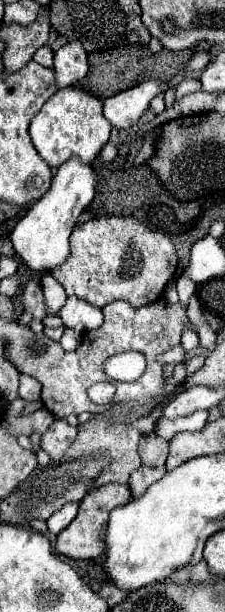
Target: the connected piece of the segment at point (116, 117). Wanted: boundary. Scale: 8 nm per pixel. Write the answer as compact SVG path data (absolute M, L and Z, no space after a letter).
M144 81L132 89L116 93L104 101L104 117L116 129L132 129L144 111L150 107L150 101L162 93L162 81Z

